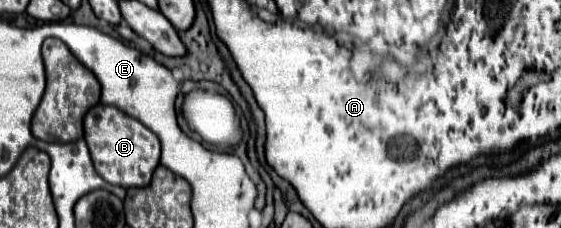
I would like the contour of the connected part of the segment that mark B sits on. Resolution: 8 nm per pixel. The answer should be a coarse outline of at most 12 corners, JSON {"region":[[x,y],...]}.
{"region":[[98,103],[84,117],[94,169],[124,189],[146,187],[160,141]]}

